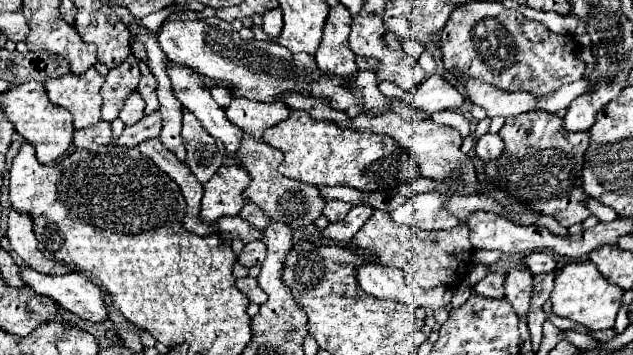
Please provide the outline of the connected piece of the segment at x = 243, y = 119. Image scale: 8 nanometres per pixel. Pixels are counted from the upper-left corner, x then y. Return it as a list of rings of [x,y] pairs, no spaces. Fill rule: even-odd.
[[[234,98],[226,108],[226,116],[244,132],[250,132],[256,140],[266,128],[276,126],[278,122],[290,116],[290,108],[284,102],[256,102],[248,98]]]

